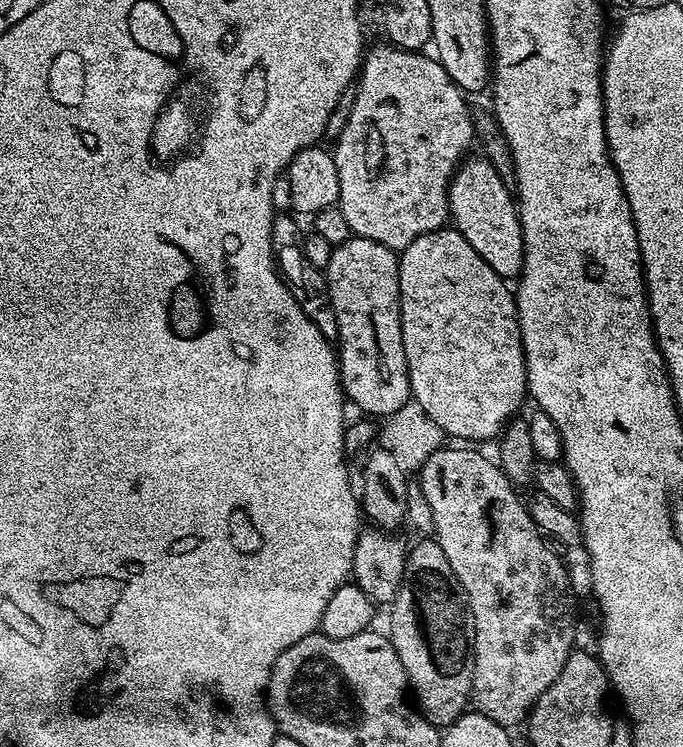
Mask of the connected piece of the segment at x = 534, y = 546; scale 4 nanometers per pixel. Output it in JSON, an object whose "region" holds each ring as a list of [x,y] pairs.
{"region":[[[441,446],[436,452],[426,458],[424,464],[418,469],[418,486],[430,502],[430,510],[434,513],[434,526],[432,532],[434,539],[442,546],[442,554],[446,554],[446,562],[450,562],[450,570],[462,582],[462,590],[466,590],[468,605],[474,618],[474,658],[472,659],[472,695],[471,703],[475,711],[482,713],[486,718],[498,722],[506,729],[515,729],[515,724],[523,725],[527,721],[532,707],[538,702],[538,698],[550,687],[562,674],[562,666],[570,658],[574,651],[572,644],[576,640],[576,596],[572,593],[572,580],[568,577],[568,568],[560,561],[560,556],[555,552],[557,549],[546,539],[539,526],[532,521],[531,514],[528,513],[525,501],[520,501],[517,485],[511,484],[502,471],[499,463],[488,456],[483,456],[480,452],[475,452],[472,446],[456,446],[460,448],[448,448]]]}

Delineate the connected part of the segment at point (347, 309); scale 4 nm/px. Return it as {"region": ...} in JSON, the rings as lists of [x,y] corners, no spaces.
{"region":[[[351,235],[346,242],[335,245],[326,269],[328,302],[334,310],[338,326],[338,363],[340,383],[345,397],[361,408],[368,418],[387,418],[402,409],[410,399],[406,350],[402,346],[400,321],[400,262],[397,253],[370,238]]]}

